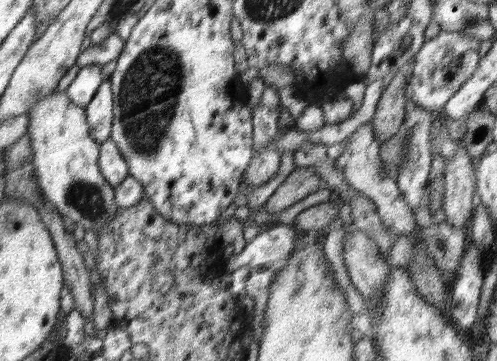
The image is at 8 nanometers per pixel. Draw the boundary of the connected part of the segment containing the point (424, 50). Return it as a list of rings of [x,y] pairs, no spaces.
[[[442,31],[438,36],[425,41],[413,56],[413,70],[408,81],[409,95],[414,105],[435,114],[466,83],[481,61],[481,41],[461,32]]]

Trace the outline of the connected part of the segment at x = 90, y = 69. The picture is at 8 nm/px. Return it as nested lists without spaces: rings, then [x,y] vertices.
[[[97,64],[82,67],[77,75],[72,79],[68,86],[70,100],[74,104],[85,107],[94,98],[94,94],[98,92],[98,87],[105,82],[102,79],[101,66]]]

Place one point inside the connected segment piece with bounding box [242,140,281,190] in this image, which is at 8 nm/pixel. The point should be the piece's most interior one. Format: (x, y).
(264, 166)

